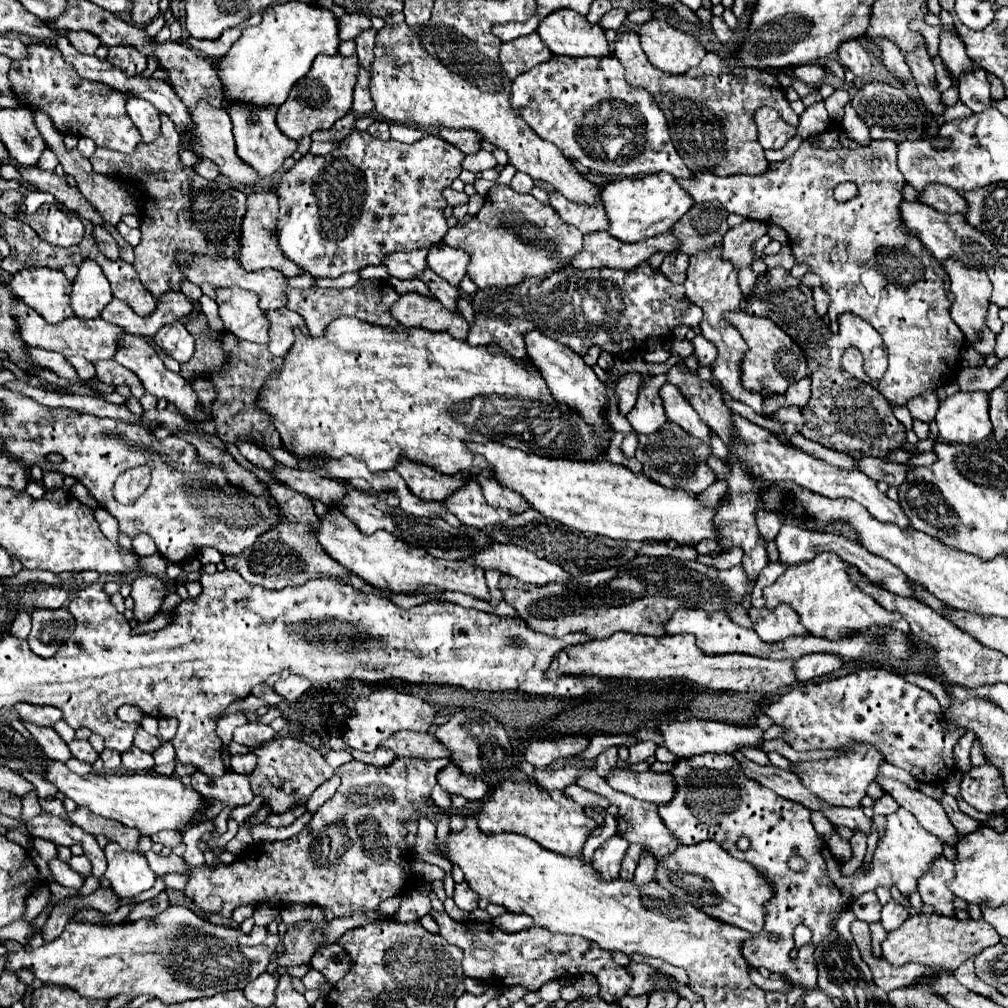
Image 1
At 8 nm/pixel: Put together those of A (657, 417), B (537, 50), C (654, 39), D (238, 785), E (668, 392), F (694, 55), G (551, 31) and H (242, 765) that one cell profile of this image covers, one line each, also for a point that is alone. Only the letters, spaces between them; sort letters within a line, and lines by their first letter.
A
B
C F
D
E
G
H

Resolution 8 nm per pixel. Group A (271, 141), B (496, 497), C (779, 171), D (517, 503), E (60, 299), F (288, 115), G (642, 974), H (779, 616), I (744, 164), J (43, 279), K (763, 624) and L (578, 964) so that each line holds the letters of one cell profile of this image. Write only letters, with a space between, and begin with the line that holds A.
A
B D
C
E J
F
G
H K
I
L

